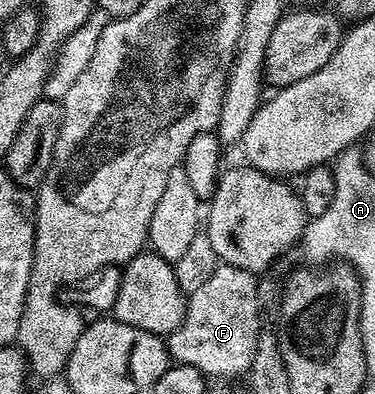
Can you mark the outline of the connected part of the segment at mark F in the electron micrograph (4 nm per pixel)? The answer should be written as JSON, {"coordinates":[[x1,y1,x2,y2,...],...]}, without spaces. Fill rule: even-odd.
{"coordinates":[[218,264,211,279,199,291,188,294,183,323,167,337,170,358,178,365,199,367,210,378,248,374,257,339,263,332,261,300,263,294,254,274]]}

